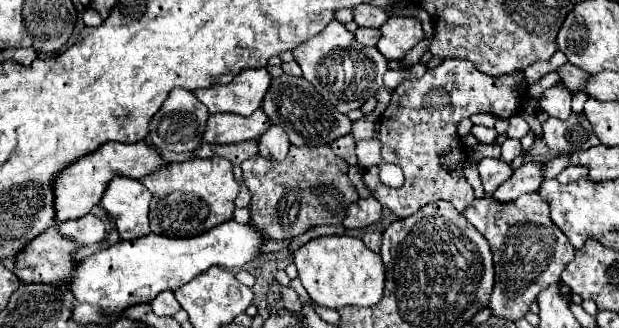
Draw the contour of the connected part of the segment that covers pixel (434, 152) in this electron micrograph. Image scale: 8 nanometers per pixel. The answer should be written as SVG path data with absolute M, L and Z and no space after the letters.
M448 58L440 66L428 68L420 78L402 80L392 90L390 106L380 116L378 140L382 144L382 160L402 168L404 184L402 188L384 186L378 178L380 168L370 166L362 176L364 186L398 218L408 218L434 200L448 200L462 214L474 202L474 190L464 176L468 154L457 135L458 122L478 112L488 112L498 118L514 116L522 106L522 96L516 92L516 84L522 84L522 72L492 78L478 72L462 58Z

